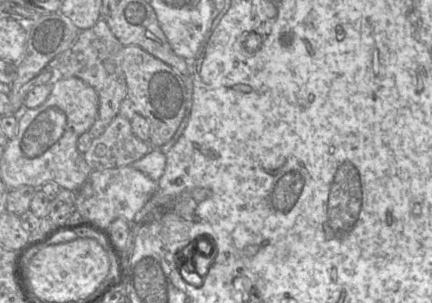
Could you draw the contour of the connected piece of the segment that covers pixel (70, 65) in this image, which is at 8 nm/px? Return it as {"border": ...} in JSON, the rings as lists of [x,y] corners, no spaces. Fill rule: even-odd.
{"border":[[[99,19],[92,27],[80,31],[75,42],[54,63],[57,77],[79,78],[94,88],[99,97],[95,122],[88,132],[92,138],[101,135],[110,122],[119,114],[120,104],[127,97],[127,84],[122,69],[124,46],[111,32],[106,19]]]}

